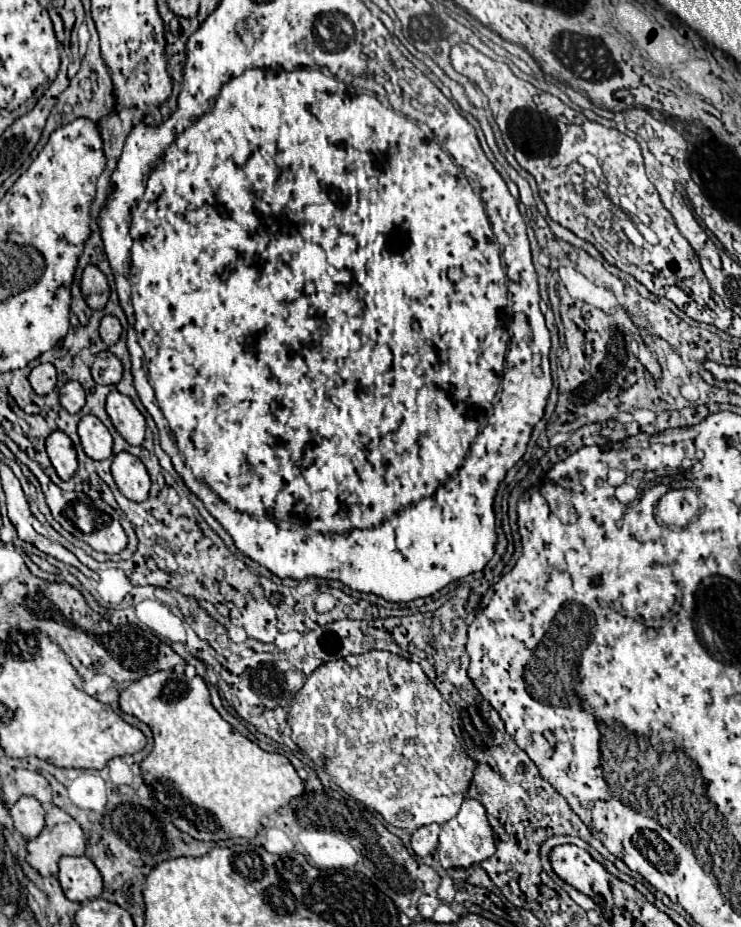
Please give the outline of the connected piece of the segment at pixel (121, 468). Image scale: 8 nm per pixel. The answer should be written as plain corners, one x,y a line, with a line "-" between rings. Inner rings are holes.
117,453
113,457
111,473
119,491
131,501
145,501
149,497
151,479
139,457
131,453

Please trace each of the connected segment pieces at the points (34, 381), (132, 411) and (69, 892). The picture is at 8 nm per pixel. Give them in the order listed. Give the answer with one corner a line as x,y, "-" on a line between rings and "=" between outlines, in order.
39,363
31,375
29,375
29,381
31,381
31,387
35,389
37,395
47,395
55,389
55,383
57,383
57,377
55,377
55,367
51,363
=
111,391
109,399
107,399
107,413
115,425
115,429
121,433
121,437
129,443
129,445
141,445
145,439
145,417
141,415
141,411
133,405
133,401
119,393
119,391
=
63,857
59,861
59,883
65,891
65,897
71,901
89,901
97,899
103,893
103,879
91,859
81,857

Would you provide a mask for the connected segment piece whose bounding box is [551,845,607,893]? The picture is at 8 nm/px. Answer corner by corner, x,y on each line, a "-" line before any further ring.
559,845
551,851
551,865
555,873
581,893
589,893
589,877
585,873
589,871
599,871
607,873
607,869
597,863
587,851
579,849
577,845

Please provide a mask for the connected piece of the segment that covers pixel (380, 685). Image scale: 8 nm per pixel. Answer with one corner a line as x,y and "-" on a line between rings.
367,651
367,653
361,653
361,655
349,655
345,659
339,659
339,661
323,663
319,669
315,669
307,677
305,685
295,695
291,711
287,715
287,723
291,727
291,739
299,745
299,749
305,751
315,765
321,765
325,769
325,773
331,775
333,781
345,793
349,793
351,797
360,802
368,811
381,813
383,819
389,825
407,829
409,833
415,833
423,825
431,825
431,823
443,825
449,819
453,819
459,813
459,807
461,807
461,803
465,799
465,793
467,793
467,789
471,785
471,779
473,779
475,761
471,761
471,757
461,749
457,737
453,735
453,729
451,729
451,707
441,697
441,693
437,691
437,687
427,679
427,675
419,667
419,663
413,663
413,661
409,661
409,659
401,657
401,655
389,653
389,651

